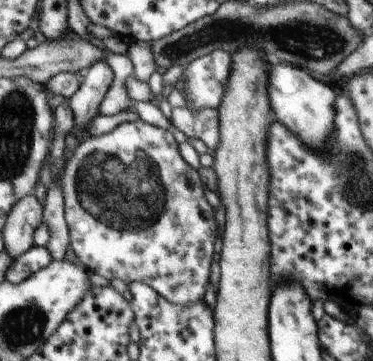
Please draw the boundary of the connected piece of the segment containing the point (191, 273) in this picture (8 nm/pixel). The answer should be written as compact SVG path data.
M138 119L135 122L124 122L114 127L114 130L88 137L86 140L79 142L72 156L65 161L65 167L62 171L62 191L64 192L65 220L69 228L70 247L87 271L100 274L102 278L106 278L109 281L118 278L127 284L134 281L146 283L150 288L154 288L160 296L170 300L172 304L190 306L190 304L196 304L196 302L203 300L206 294L206 286L208 286L210 280L210 264L212 264L212 259L217 258L214 253L217 223L214 216L215 210L206 200L206 187L202 183L198 171L194 170L180 156L178 146L180 144L176 142L172 129L164 130L150 125L142 121L142 119Z

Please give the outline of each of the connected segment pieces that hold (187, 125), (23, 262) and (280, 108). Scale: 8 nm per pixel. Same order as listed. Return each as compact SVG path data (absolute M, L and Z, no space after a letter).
M172 107L170 122L184 132L188 138L199 138L206 144L210 154L216 152L220 144L220 117L216 108L190 110Z
M34 245L24 254L20 254L14 259L12 266L6 272L5 280L10 282L10 284L20 284L26 278L30 278L32 273L46 268L52 261L53 258L50 256L50 252L46 250L46 247Z
M272 64L268 68L268 98L270 108L274 110L276 118L292 130L298 138L302 136L302 144L310 144L310 148L322 148L324 140L330 142L330 136L334 136L334 116L336 116L336 96L330 88L330 84L318 82L306 70L284 66L284 64Z

